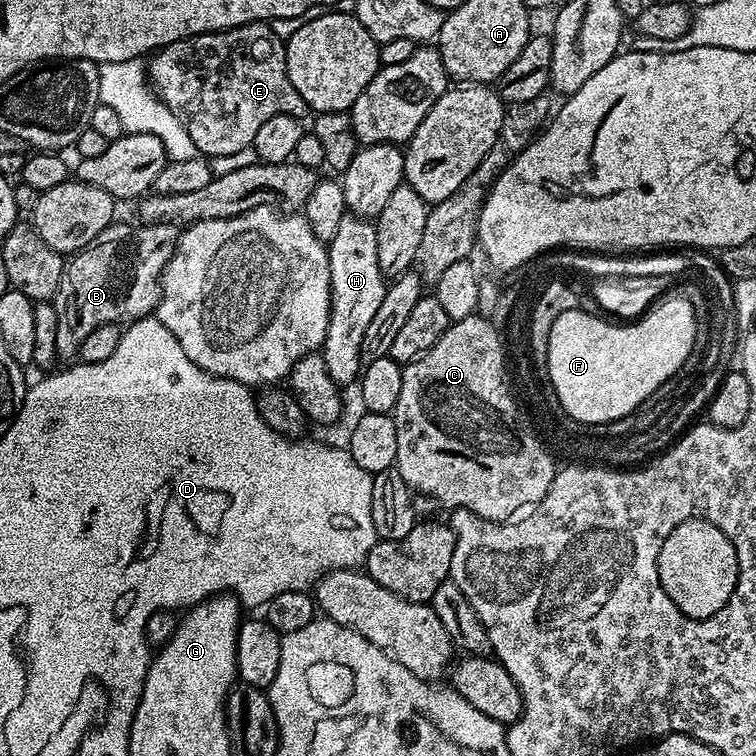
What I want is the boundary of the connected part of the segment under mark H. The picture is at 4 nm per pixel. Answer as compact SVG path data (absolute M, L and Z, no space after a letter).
M346 214L334 238L327 241L328 261L330 262L330 286L332 305L330 306L330 326L326 328L326 338L322 355L330 378L341 386L355 385L362 371L362 338L382 298L388 284L378 264L378 234L371 219Z

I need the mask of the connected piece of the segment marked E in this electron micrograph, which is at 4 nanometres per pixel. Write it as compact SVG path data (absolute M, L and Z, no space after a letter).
M268 22L243 24L237 28L224 28L220 32L203 32L170 42L147 61L146 67L148 79L159 99L163 100L170 114L186 126L186 134L190 134L197 153L205 158L238 154L238 150L251 148L254 134L258 134L259 128L268 119L274 118L274 114L304 118L310 112L302 94L298 94L298 90L294 90L294 82L290 82L290 74L286 70L285 41L274 34Z

